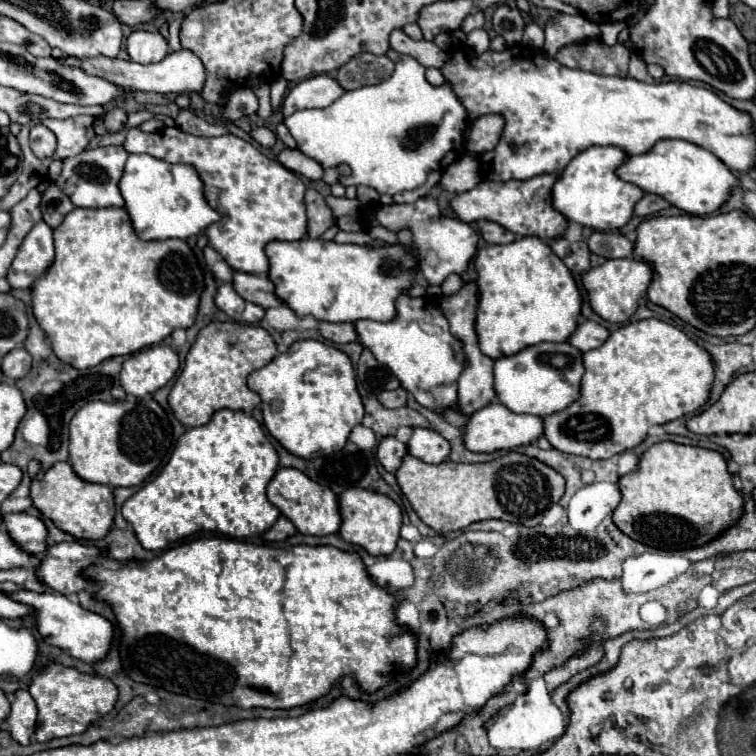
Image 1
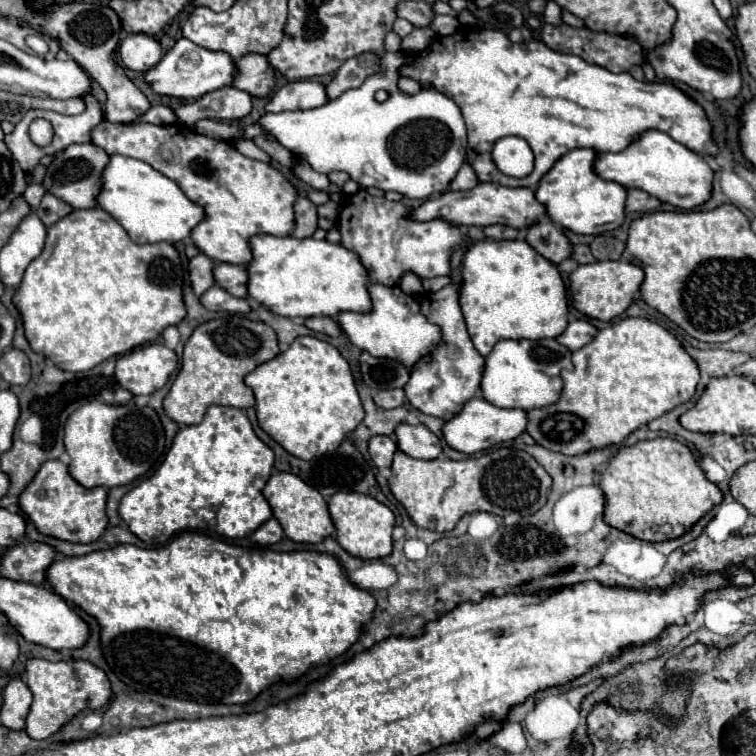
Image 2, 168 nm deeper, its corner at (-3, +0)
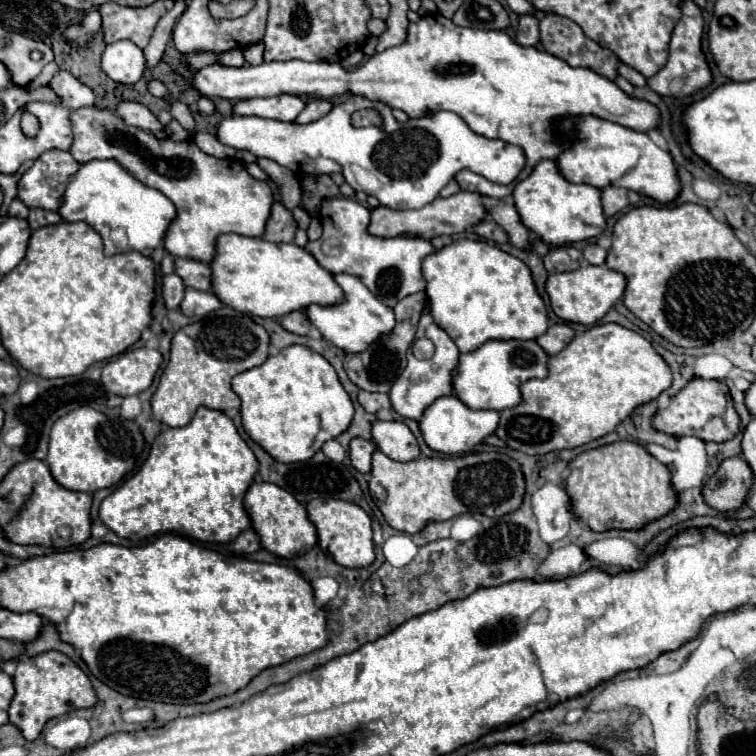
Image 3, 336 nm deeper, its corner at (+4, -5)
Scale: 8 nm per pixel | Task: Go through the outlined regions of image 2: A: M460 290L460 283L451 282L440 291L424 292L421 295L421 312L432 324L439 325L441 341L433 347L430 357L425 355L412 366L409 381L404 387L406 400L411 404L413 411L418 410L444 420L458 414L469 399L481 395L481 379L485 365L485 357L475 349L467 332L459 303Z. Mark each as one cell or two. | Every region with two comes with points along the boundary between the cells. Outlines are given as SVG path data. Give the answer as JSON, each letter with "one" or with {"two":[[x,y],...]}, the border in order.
{"A":"one"}

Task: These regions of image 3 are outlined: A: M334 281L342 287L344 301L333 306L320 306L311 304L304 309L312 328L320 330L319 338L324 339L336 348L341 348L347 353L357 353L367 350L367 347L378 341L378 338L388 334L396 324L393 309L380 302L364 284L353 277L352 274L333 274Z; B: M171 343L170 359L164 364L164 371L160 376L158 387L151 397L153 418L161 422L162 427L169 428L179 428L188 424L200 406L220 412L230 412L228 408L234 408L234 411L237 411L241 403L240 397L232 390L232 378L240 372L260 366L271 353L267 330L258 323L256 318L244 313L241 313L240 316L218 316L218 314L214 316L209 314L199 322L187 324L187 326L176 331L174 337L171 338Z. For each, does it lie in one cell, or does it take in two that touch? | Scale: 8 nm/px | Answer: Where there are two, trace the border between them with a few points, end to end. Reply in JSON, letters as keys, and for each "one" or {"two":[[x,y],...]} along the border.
{"A":"one","B":"one"}

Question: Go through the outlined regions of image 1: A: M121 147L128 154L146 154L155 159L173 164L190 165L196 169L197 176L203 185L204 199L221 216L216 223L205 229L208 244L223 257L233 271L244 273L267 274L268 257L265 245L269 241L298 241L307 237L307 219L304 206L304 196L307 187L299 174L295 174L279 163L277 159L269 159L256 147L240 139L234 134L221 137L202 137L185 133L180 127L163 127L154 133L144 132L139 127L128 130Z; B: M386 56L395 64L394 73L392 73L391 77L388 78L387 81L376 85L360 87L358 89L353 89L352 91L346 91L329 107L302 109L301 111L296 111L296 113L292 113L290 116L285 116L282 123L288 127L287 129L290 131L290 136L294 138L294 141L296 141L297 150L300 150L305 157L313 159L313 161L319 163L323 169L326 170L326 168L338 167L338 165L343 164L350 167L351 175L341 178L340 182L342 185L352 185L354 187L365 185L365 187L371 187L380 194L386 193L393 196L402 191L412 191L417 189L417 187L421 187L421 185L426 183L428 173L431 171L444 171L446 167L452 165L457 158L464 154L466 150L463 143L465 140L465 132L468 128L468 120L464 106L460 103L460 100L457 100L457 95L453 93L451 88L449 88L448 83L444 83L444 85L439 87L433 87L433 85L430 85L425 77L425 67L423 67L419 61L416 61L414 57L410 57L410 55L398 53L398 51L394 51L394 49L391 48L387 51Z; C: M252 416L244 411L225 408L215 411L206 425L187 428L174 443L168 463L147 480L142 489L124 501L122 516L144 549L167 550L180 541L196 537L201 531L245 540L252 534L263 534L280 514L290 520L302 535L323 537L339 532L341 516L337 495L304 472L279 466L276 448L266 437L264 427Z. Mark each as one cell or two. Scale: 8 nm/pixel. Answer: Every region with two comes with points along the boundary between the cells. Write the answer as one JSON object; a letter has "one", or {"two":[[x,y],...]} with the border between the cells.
{"A":"one","B":"one","C":{"two":[[279,466],[265,486],[265,492],[269,501],[280,513]]}}

